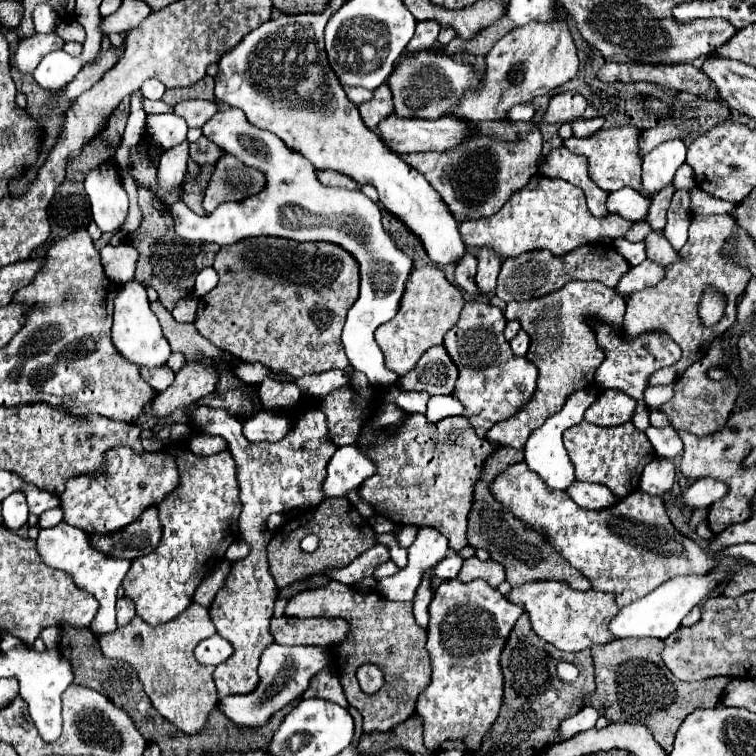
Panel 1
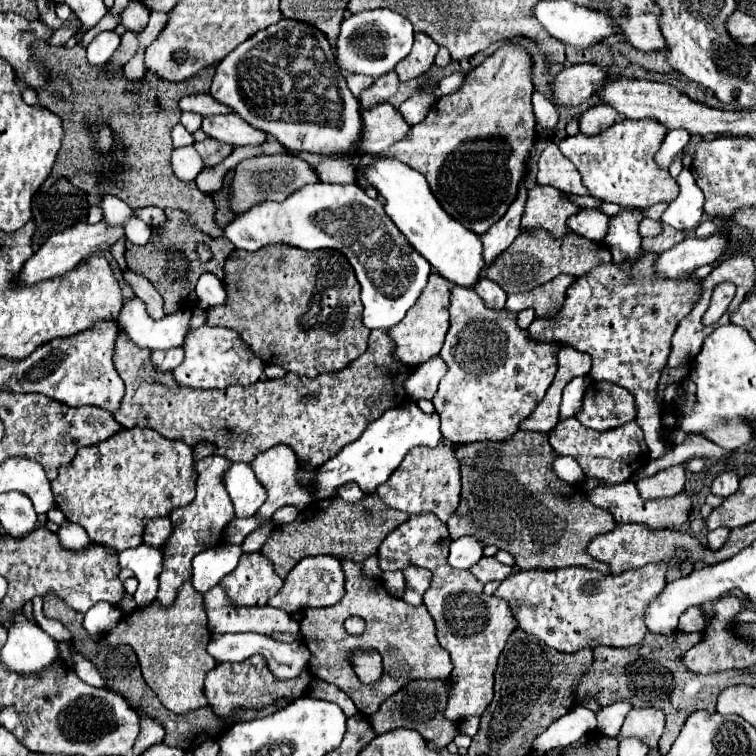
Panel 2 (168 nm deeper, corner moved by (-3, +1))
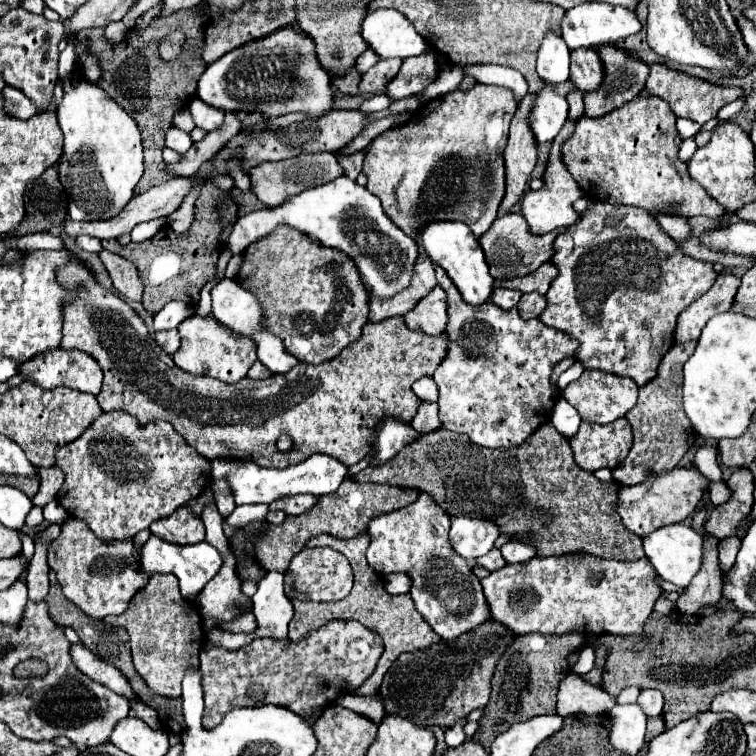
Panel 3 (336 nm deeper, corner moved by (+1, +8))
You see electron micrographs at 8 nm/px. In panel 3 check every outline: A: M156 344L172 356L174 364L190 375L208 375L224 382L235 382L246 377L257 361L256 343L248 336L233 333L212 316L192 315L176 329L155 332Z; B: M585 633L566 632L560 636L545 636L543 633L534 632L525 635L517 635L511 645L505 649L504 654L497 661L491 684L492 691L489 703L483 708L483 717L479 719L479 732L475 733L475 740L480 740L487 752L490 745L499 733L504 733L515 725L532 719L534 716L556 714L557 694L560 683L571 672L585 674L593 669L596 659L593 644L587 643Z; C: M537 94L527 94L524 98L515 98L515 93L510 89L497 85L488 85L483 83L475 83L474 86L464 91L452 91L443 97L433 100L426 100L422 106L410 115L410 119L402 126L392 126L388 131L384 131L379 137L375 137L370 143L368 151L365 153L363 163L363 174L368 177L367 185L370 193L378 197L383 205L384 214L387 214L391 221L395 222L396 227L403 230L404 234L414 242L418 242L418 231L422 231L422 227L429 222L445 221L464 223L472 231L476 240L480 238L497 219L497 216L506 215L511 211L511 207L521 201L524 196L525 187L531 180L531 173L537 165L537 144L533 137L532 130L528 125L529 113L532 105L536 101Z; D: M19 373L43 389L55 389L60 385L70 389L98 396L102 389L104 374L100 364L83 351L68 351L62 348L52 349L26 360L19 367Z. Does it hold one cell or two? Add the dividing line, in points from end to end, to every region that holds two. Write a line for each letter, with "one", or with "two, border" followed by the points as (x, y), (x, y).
A: two, border (177, 328), (180, 344), (172, 355)
B: two, border (586, 643), (582, 644), (566, 659), (571, 671)
C: two, border (518, 99), (517, 109), (509, 122), (502, 154), (504, 195), (497, 215)
D: one

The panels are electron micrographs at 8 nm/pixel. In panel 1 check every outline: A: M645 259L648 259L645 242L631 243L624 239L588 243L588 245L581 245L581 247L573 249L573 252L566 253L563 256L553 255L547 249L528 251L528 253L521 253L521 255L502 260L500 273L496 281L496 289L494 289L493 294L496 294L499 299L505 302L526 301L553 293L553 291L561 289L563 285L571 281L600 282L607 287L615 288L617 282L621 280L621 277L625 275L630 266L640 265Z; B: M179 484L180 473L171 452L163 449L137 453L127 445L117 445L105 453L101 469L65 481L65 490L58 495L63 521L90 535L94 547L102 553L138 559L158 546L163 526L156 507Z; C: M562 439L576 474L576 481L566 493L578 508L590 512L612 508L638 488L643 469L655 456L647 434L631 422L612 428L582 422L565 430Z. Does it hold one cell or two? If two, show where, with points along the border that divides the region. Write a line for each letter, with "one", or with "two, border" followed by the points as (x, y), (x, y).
A: two, border (612, 241), (611, 243), (614, 248), (630, 265)
B: two, border (155, 508), (147, 508), (136, 520), (116, 532), (107, 535), (90, 536)
C: two, border (576, 481), (604, 484), (615, 494), (622, 497)

